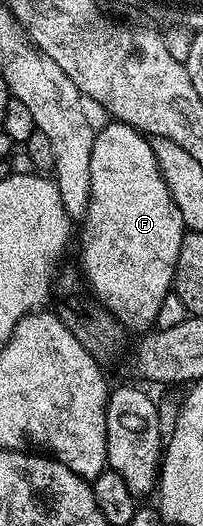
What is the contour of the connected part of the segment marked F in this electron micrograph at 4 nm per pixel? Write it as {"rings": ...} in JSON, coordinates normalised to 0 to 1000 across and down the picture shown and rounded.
{"rings":[[[532,230],[532,236],[498,249],[488,243],[468,251],[453,266],[453,289],[443,291],[443,390],[404,430],[414,430],[414,508],[404,506],[404,521],[453,559],[507,576],[557,603],[611,616],[616,624],[729,620],[744,624],[778,603],[778,587],[798,587],[798,572],[818,572],[818,565],[852,551],[867,498],[877,496],[882,473],[897,468],[916,433],[897,420],[897,405],[798,337],[734,259],[714,257],[704,249],[665,249],[655,241],[616,234]]]}

